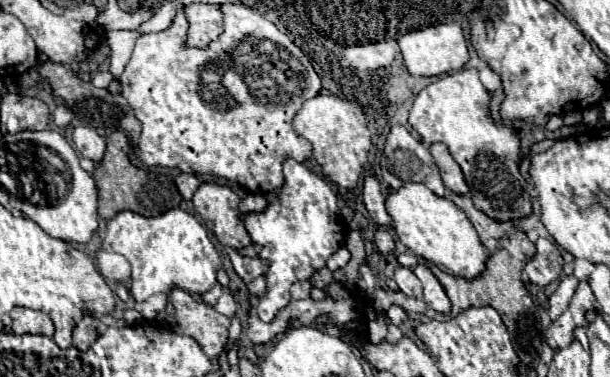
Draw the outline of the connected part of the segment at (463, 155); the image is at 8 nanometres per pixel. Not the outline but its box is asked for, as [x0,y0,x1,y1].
[411,69,531,221]

